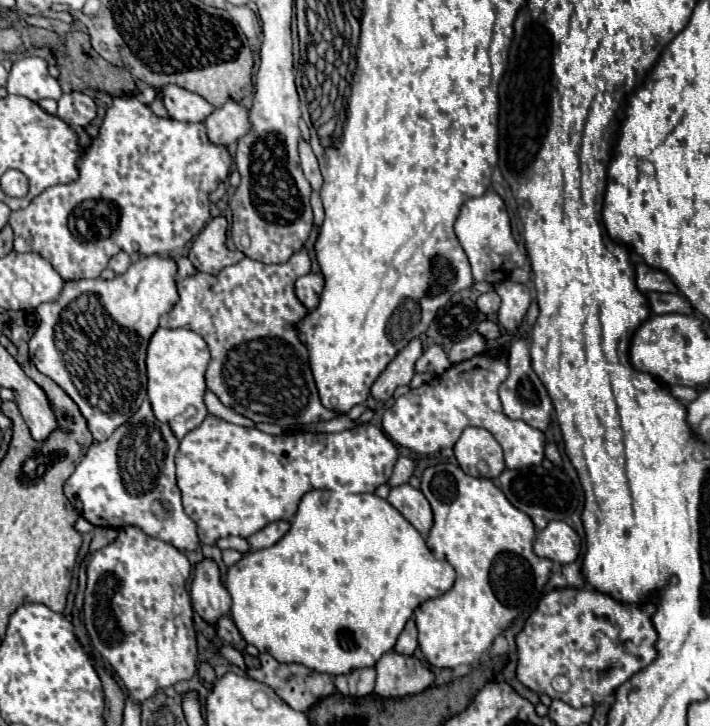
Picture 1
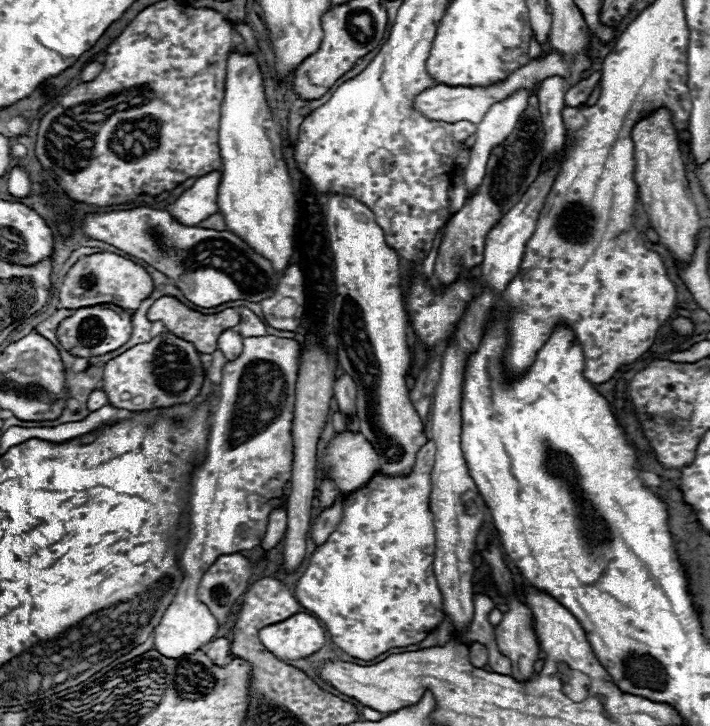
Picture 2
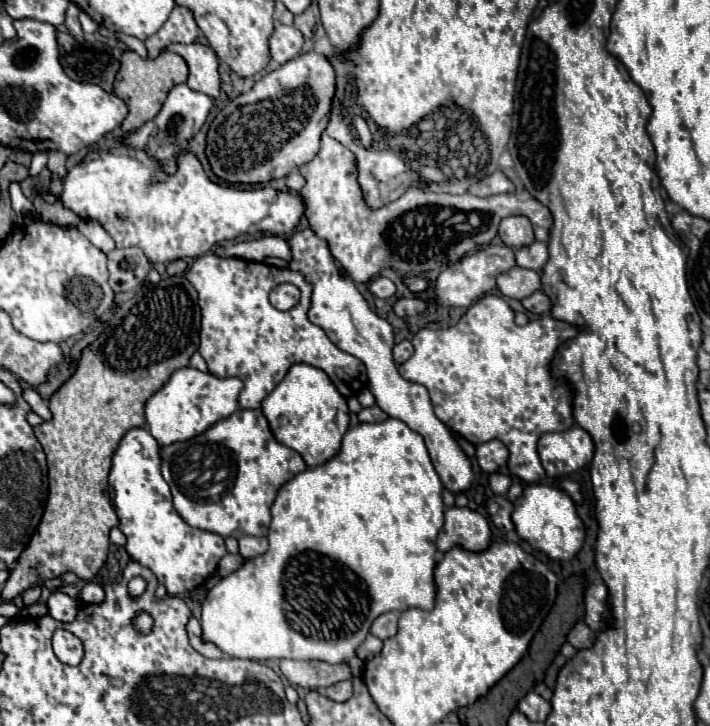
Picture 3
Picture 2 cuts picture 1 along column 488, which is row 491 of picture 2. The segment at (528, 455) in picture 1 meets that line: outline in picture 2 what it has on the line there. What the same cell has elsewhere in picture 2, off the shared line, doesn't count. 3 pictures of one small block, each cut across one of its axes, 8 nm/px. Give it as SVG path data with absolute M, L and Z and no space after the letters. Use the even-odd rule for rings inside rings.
M424 444L416 456L416 464L414 464L414 470L410 476L382 476L382 474L376 474L366 486L362 486L360 490L356 492L350 492L346 494L344 498L344 514L342 514L342 520L338 524L338 528L330 534L330 540L326 540L326 544L318 546L316 552L312 554L310 562L308 562L308 568L304 570L302 578L298 580L298 586L296 586L296 600L310 612L314 612L324 628L328 630L328 634L332 636L332 642L344 650L348 656L354 656L354 658L360 658L360 660L374 660L376 656L380 656L382 652L390 650L390 648L396 648L396 646L410 646L410 644L420 644L434 628L438 628L444 620L444 612L442 612L442 594L438 590L438 584L436 584L436 576L434 576L434 550L436 550L436 536L434 536L434 516L432 516L432 510L430 510L430 492L432 492L432 480L430 480L430 472L432 472L432 466L434 466L434 446L432 444Z

